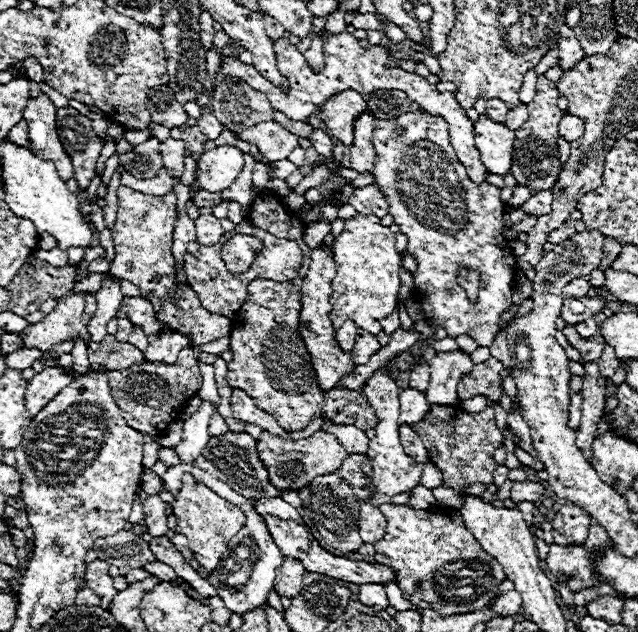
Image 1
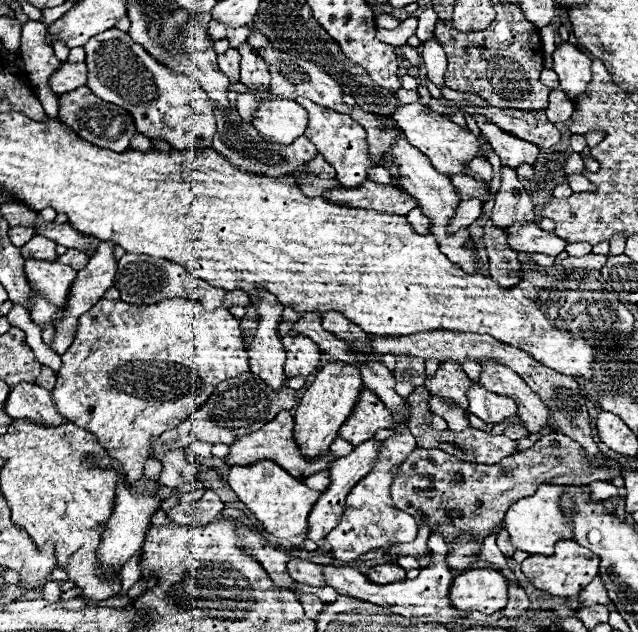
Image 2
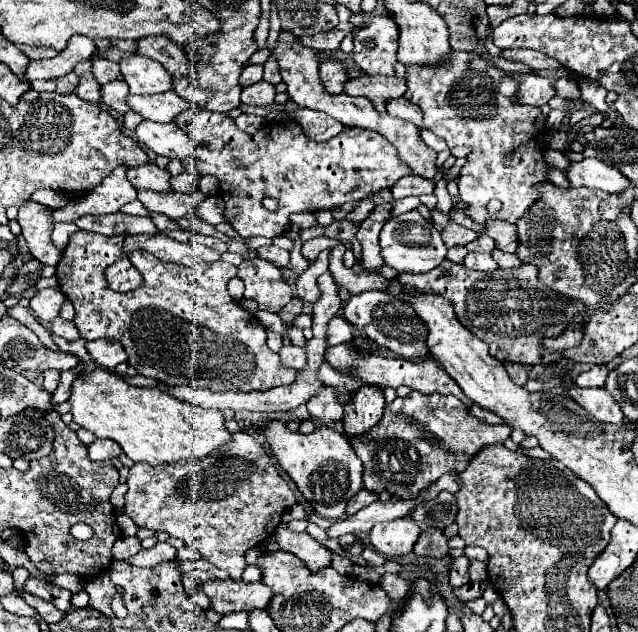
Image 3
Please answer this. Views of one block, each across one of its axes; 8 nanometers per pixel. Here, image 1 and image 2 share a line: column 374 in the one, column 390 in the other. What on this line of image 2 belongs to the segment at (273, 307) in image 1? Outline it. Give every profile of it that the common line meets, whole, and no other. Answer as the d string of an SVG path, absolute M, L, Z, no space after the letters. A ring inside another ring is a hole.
M362 390L358 406L352 410L348 420L340 426L340 438L358 446L372 438L372 434L380 428L390 428L394 424L390 410L378 400L378 396L370 390Z

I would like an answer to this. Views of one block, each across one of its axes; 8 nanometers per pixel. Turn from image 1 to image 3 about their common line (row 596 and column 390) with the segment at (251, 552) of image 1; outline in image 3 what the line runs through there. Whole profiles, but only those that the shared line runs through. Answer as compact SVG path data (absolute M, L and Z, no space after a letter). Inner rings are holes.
M418 210L388 220L380 232L380 248L384 262L398 272L430 272L446 258L448 252L438 228L434 228Z

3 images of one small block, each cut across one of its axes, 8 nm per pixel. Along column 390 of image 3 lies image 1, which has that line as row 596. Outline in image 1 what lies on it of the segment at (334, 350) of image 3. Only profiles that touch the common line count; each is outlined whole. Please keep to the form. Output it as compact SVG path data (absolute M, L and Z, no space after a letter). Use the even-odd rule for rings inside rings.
M362 584L360 594L358 594L358 602L372 608L374 612L380 612L380 610L386 610L388 596L386 596L386 590L382 584Z

